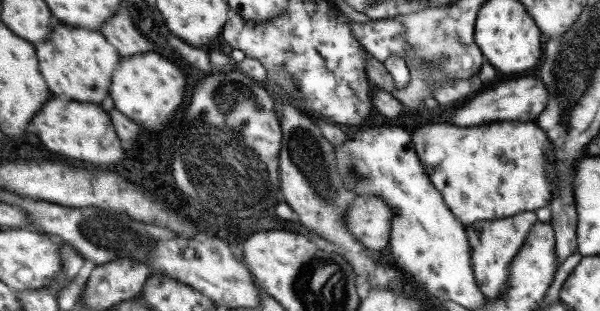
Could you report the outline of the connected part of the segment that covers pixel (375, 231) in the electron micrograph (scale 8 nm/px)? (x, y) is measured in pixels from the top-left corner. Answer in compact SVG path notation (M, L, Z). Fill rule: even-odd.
M358 195L345 223L368 249L385 253L390 246L393 218L393 207L383 197Z

